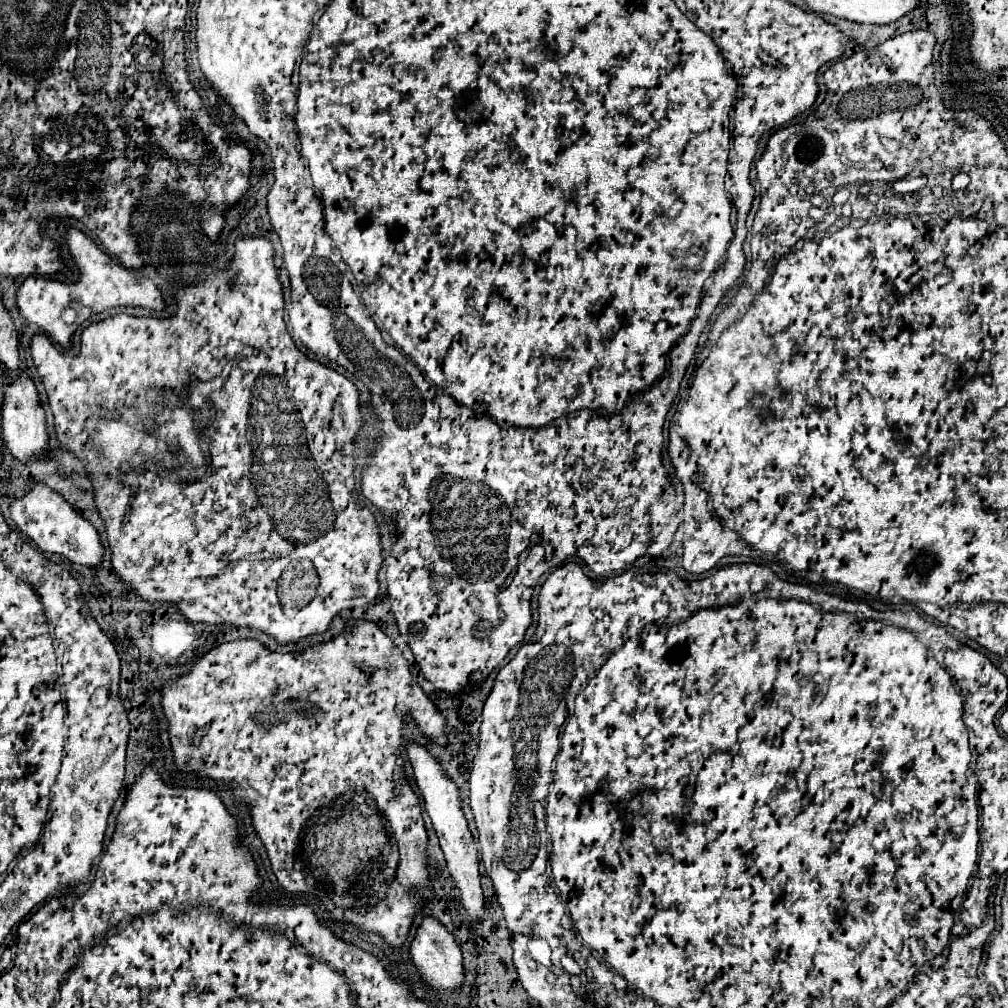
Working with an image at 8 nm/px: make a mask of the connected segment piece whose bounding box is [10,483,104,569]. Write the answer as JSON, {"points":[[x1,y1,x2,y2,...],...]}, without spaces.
{"points":[[42,483,32,485,28,495,24,495,20,499,12,499,10,513,12,513,12,519,18,525,18,529,22,533,26,533,42,551,58,553,64,559,68,559,70,563,84,565,84,567,90,567,90,569,102,567,104,545,98,537,98,531,82,515,78,515,64,501,64,497,60,493,52,491,50,487,46,487]]}

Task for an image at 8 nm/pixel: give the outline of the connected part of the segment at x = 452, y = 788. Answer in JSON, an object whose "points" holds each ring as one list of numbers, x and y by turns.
{"points":[[408,741,406,753,408,753,408,761,410,761,412,769,414,769,416,785,420,789,422,797,424,797,426,811,428,811,428,815,432,819,434,831,436,831,440,847,444,851,450,877,456,881,456,885,462,891,462,905,466,907,466,911,472,917,480,917,482,909,484,909,484,895,482,895,482,889,480,889,478,851,476,851,476,845,474,845,474,837,472,837,472,833,468,829,468,821,464,817,464,811,462,811,462,799,460,799,458,785,444,773,444,769,438,763,438,759,424,745]]}

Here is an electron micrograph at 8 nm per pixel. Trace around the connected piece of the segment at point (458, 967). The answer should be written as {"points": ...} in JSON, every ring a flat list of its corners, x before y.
{"points":[[426,915,420,923,420,927,416,929,416,937,410,943,410,955,414,959,414,965,418,967,418,971,422,973,422,979,426,981,426,985,430,985,432,989,456,989,458,985,462,985,464,979,464,967,462,967,462,953,460,947,454,939,454,935,434,917,434,915]]}

